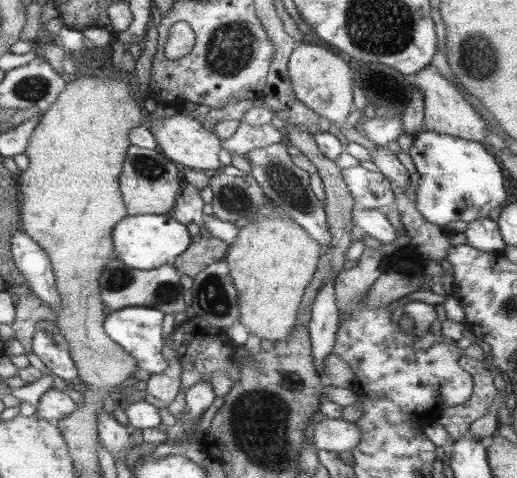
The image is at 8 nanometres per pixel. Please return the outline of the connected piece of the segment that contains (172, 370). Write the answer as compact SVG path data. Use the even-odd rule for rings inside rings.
M163 344L160 353L166 360L167 368L162 373L151 374L148 377L145 381L145 392L167 405L179 390L181 369L174 352L170 350L169 346Z

